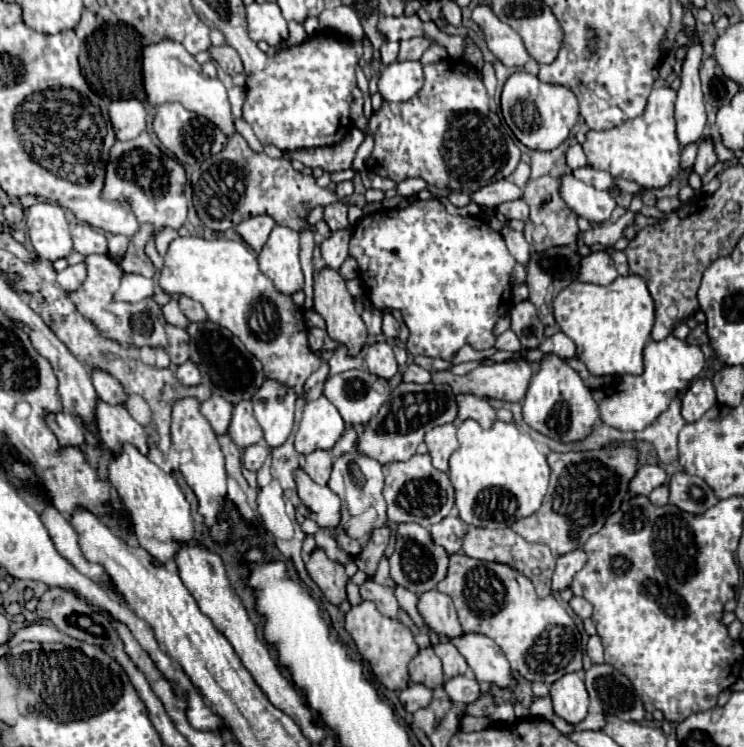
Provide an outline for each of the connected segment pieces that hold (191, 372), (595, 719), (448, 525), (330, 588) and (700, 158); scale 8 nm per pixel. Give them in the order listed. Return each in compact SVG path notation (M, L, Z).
M184 362L182 366L178 366L176 370L176 378L182 386L198 386L200 384L200 372L194 366L194 362Z
M592 710L582 722L578 722L576 726L574 726L574 730L600 730L604 726L604 712L596 712L596 710Z
M446 516L442 522L434 524L430 528L432 540L442 546L448 554L462 552L462 540L464 540L464 522L454 516Z
M322 548L312 552L312 556L306 564L306 570L308 570L310 578L318 584L318 588L324 592L324 596L330 604L338 606L340 602L346 600L348 576L344 572L344 566L330 560Z
M706 136L702 146L698 148L698 156L696 156L696 162L694 162L694 172L698 176L704 176L714 164L718 162L718 156L714 152L714 146L712 146L712 138Z

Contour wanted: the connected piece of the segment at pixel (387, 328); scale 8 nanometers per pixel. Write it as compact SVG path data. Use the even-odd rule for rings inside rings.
M384 312L384 322L382 322L382 332L386 338L396 338L400 332L400 322L396 320L394 314Z

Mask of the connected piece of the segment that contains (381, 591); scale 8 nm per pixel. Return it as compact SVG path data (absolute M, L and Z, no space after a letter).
M366 580L362 586L360 586L360 594L362 594L362 600L370 600L376 604L376 608L388 616L388 618L396 618L398 614L398 600L394 596L394 592L386 586L380 586L376 584L374 580Z

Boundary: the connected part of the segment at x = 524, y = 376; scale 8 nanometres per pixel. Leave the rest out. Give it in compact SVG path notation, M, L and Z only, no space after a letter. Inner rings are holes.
M514 358L514 360L492 364L492 366L478 366L472 372L468 372L466 376L456 376L452 372L434 372L432 374L434 384L448 384L448 386L452 386L452 390L456 390L456 394L466 392L466 394L474 394L474 396L482 396L482 398L496 398L496 400L506 400L506 402L522 402L530 380L532 380L532 368L528 366L528 362L524 358Z

